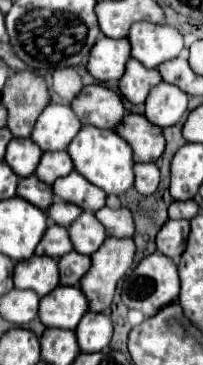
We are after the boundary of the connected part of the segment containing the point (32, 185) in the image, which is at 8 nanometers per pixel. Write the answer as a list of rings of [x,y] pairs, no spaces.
[[[28,176],[28,178],[20,178],[18,182],[18,192],[20,198],[32,202],[34,206],[38,206],[40,210],[48,210],[54,202],[54,192],[50,184],[44,184],[42,180],[38,180],[36,176]]]

